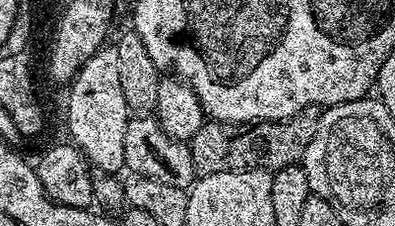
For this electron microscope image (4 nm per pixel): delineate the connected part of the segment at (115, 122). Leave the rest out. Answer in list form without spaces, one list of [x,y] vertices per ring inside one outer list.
[[[101,46],[100,49],[82,67],[78,70],[78,74],[67,85],[68,97],[64,100],[64,124],[68,127],[67,139],[71,141],[77,152],[84,157],[85,161],[93,168],[101,168],[99,171],[104,174],[116,174],[116,171],[121,171],[124,168],[124,134],[126,132],[126,126],[130,119],[130,109],[126,106],[126,98],[122,98],[122,85],[120,85],[118,79],[118,54],[115,47]]]

